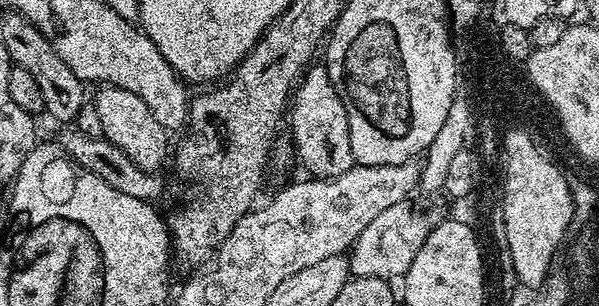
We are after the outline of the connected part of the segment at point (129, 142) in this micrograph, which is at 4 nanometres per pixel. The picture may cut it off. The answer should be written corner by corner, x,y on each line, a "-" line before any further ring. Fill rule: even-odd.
103,85
93,96
93,102
97,113
101,116
101,129
103,138
108,139
113,145
120,147
141,169
155,173
159,166
169,159
169,143
167,147
167,131
163,128
161,120
155,116
155,111
135,91
127,91
126,86
112,87

